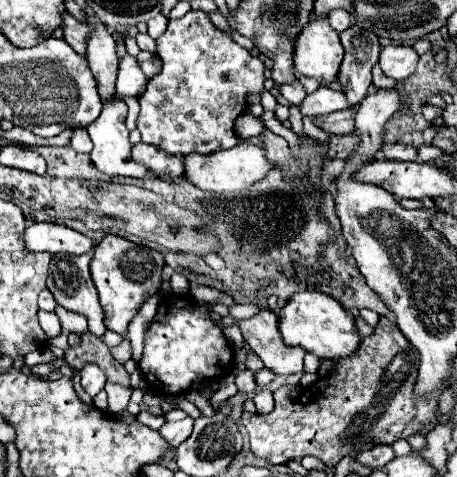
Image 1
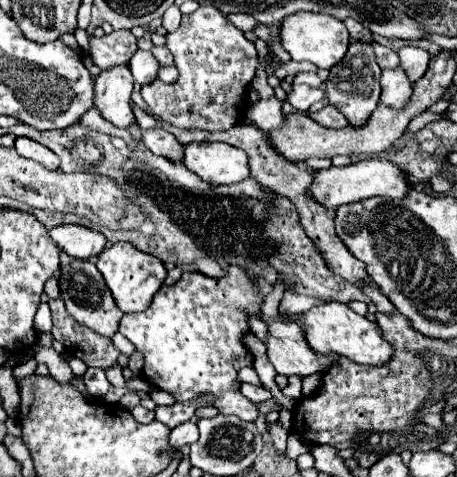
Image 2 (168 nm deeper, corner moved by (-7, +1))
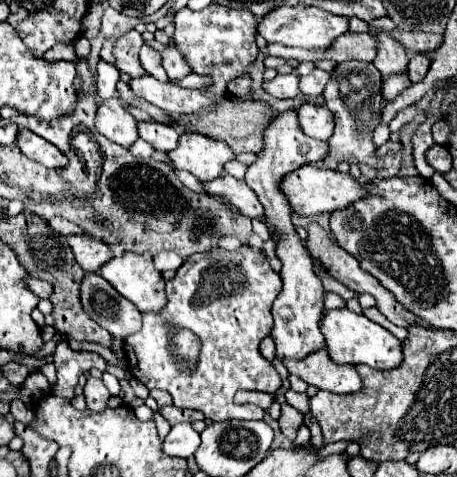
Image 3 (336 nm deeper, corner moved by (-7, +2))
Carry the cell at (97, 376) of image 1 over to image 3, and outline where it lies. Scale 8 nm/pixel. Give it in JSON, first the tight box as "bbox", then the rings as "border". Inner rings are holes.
{"bbox":[84,378,110,412],"border":[[[88,378],[88,382],[84,384],[84,396],[86,396],[86,406],[90,412],[104,412],[110,400],[108,388],[98,378]]]}

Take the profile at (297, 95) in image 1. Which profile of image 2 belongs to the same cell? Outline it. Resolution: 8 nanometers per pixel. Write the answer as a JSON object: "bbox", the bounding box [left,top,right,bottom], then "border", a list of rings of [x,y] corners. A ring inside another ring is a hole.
{"bbox":[294,73,322,87],"border":[[[296,73],[294,77],[294,85],[300,83],[300,85],[310,85],[310,87],[320,87],[322,81],[316,73]]]}

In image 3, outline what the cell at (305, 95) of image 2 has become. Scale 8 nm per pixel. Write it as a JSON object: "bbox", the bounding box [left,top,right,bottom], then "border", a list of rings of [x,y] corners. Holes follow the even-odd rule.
{"bbox":[262,74,300,98],"border":[[[276,74],[276,78],[272,80],[264,80],[262,82],[262,88],[274,96],[274,98],[296,98],[300,94],[300,88],[298,88],[298,76],[296,74]]]}

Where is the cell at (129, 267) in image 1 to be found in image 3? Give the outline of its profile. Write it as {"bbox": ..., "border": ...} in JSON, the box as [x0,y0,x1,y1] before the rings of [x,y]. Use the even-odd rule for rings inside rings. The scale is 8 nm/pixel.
{"bbox":[100,252,164,312],"border":[[[126,252],[122,258],[106,262],[100,268],[100,276],[104,276],[104,280],[108,280],[140,312],[160,312],[164,308],[164,278],[150,258]]]}

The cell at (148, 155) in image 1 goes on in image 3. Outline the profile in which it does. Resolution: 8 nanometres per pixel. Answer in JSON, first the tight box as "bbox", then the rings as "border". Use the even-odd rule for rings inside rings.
{"bbox":[138,120,178,152],"border":[[[154,120],[138,122],[138,132],[140,132],[140,138],[144,138],[160,152],[170,152],[178,144],[178,132],[168,124],[160,124]]]}

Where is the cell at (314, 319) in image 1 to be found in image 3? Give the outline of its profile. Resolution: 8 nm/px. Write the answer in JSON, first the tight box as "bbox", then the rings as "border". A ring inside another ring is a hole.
{"bbox":[320,308,402,370],"border":[[[348,308],[328,310],[320,330],[328,344],[328,354],[336,364],[368,364],[376,370],[394,370],[402,362],[402,344],[386,328],[368,320],[364,314],[354,314]]]}

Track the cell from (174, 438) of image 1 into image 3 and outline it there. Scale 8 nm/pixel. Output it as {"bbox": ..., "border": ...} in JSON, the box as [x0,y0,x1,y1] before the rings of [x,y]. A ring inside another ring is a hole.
{"bbox":[162,424,200,458],"border":[[[176,424],[164,438],[162,452],[168,456],[190,458],[198,446],[200,446],[200,434],[192,428],[192,424]]]}

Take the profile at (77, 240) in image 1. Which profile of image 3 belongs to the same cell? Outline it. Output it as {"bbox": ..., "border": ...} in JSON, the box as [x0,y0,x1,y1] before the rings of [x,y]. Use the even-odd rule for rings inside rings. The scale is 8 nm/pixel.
{"bbox":[66,236,114,274],"border":[[[68,236],[66,242],[72,248],[72,252],[76,256],[76,262],[80,264],[80,268],[86,274],[98,272],[98,268],[104,266],[104,262],[112,260],[112,256],[114,256],[112,248],[106,242],[96,240],[96,238],[88,238],[88,236]]]}

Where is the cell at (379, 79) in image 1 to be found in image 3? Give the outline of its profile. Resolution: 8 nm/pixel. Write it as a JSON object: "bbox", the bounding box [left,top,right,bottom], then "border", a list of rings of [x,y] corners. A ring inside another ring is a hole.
{"bbox":[266,32,376,62],"border":[[[344,32],[338,36],[330,48],[324,50],[304,50],[304,48],[288,48],[282,44],[268,44],[266,54],[278,56],[284,60],[298,60],[298,62],[316,62],[316,60],[332,60],[332,62],[346,62],[346,60],[366,60],[372,62],[376,58],[376,42],[372,34],[354,34]]]}

